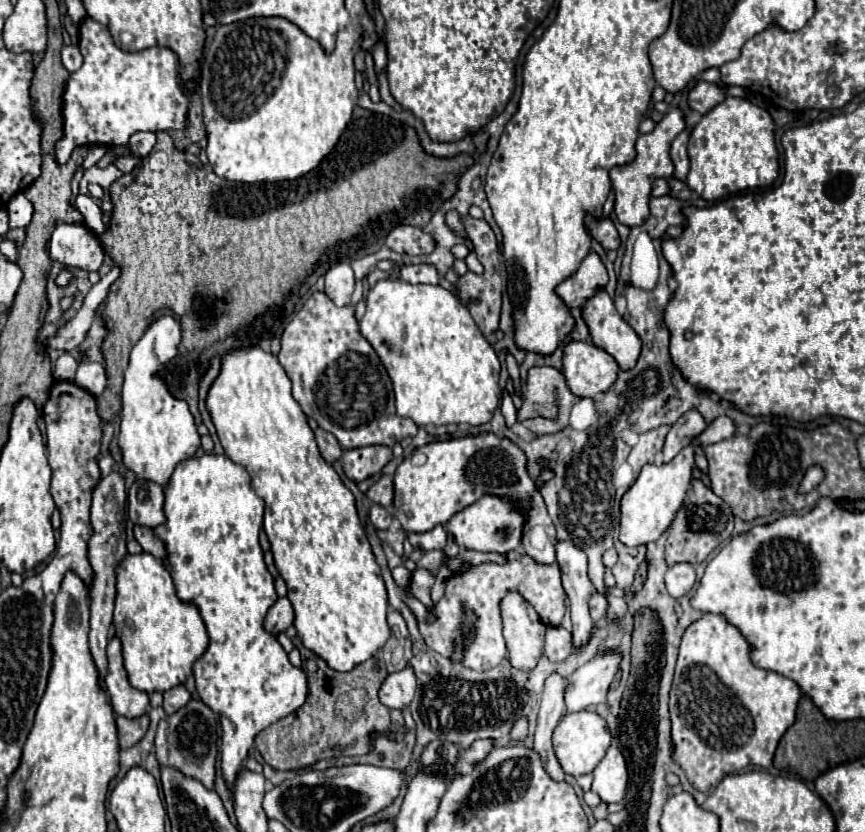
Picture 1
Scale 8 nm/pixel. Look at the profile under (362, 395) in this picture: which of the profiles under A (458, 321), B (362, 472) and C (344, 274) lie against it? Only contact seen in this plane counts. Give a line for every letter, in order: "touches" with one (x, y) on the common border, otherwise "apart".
A: touches (388, 376)
B: touches (368, 445)
C: touches (332, 300)

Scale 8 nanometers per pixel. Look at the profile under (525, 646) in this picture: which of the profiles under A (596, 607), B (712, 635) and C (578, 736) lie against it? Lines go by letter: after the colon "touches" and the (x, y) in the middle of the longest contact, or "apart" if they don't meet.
A: apart
B: apart
C: apart

